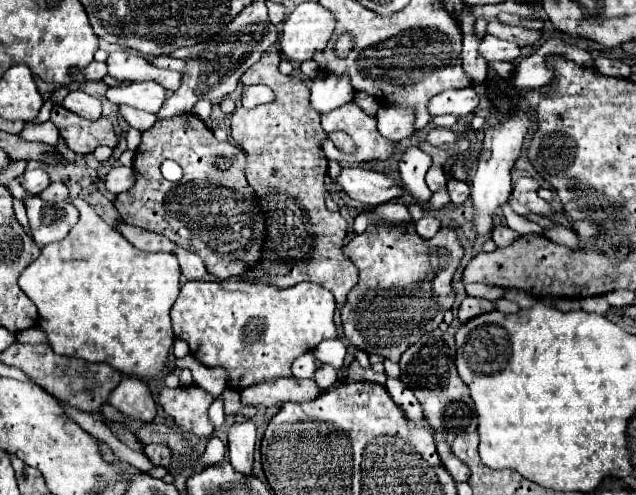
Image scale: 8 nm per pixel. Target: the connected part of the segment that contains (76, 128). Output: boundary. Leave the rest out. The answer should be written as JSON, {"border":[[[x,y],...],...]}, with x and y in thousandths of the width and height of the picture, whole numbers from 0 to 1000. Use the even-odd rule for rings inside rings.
{"border":[[[86,210],[80,222],[80,246],[90,255],[93,275],[118,311],[143,311],[153,295],[184,295],[178,246],[168,234],[159,234],[156,242],[134,242]]]}

